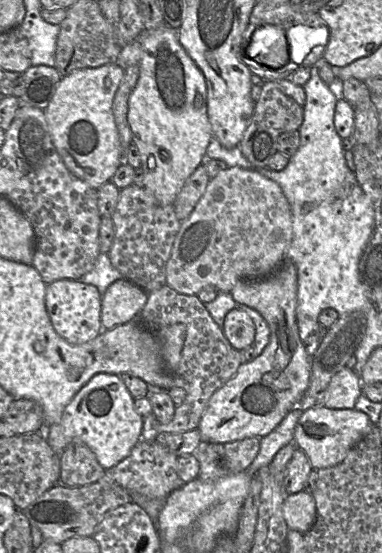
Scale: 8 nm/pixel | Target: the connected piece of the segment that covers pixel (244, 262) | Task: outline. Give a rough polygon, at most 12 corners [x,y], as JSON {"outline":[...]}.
{"outline":[[254,169],[209,181],[166,285],[230,293],[283,263],[291,208]]}

